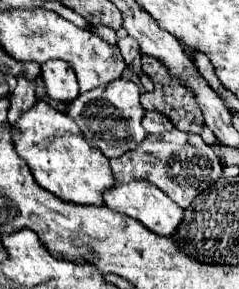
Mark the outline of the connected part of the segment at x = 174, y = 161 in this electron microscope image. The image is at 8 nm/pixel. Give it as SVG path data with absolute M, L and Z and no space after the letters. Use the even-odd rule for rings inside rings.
M172 129L166 135L158 135L158 137L156 135L146 137L138 145L136 151L124 153L118 159L110 159L110 167L114 171L116 183L130 183L136 179L150 181L158 189L162 189L170 199L174 199L182 209L190 207L194 197L200 195L210 183L218 181L222 175L220 159L214 155L214 151L208 145L204 145L202 137L194 135L194 133L184 133L180 129ZM172 143L176 143L178 147ZM196 145L200 145L200 147L196 147Z

